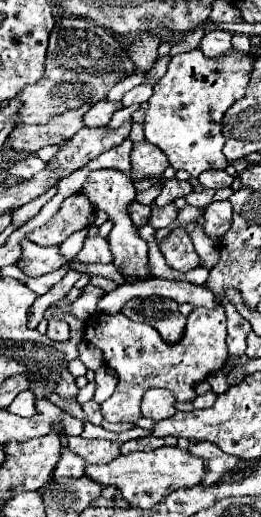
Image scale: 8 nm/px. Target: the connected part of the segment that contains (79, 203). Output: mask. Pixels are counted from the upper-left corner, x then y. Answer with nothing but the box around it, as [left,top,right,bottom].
[27,193,93,247]

